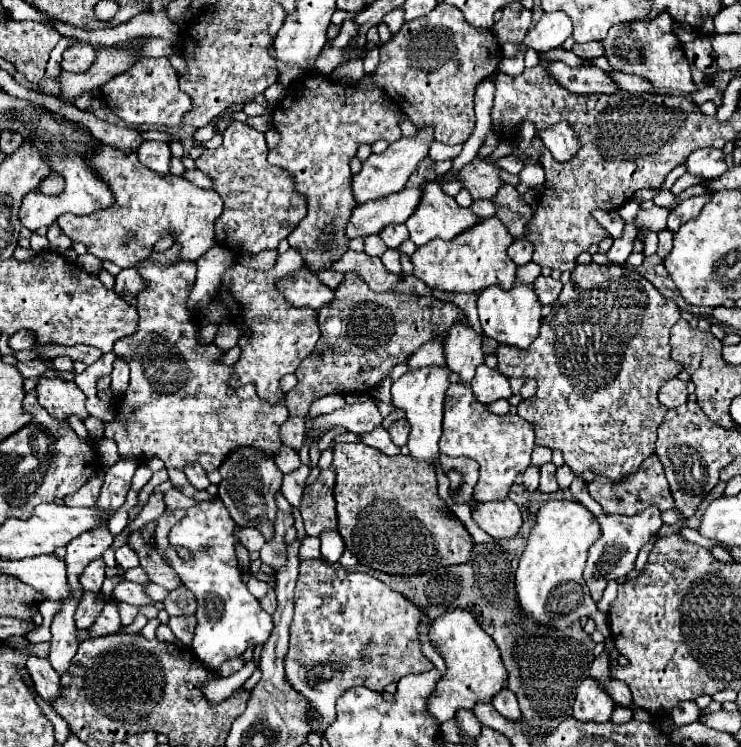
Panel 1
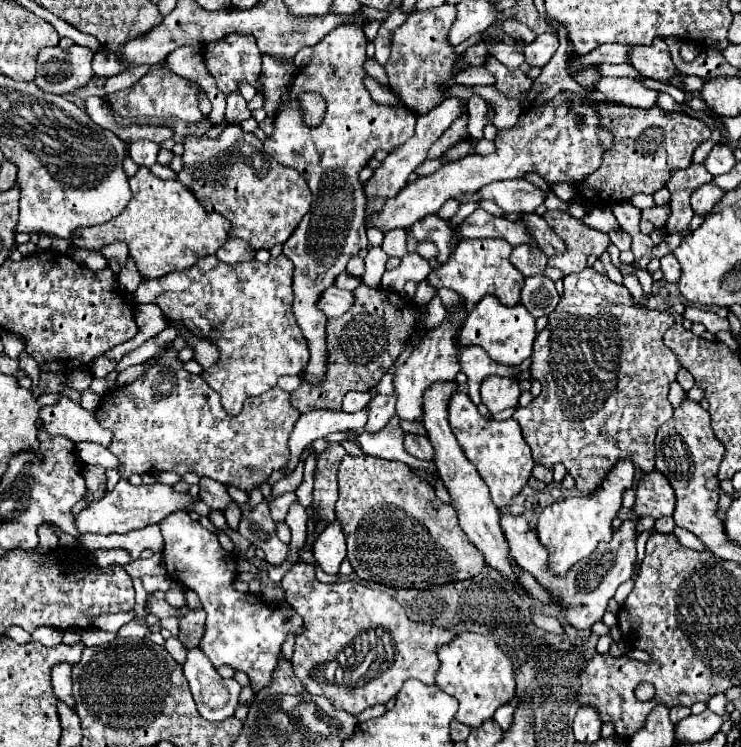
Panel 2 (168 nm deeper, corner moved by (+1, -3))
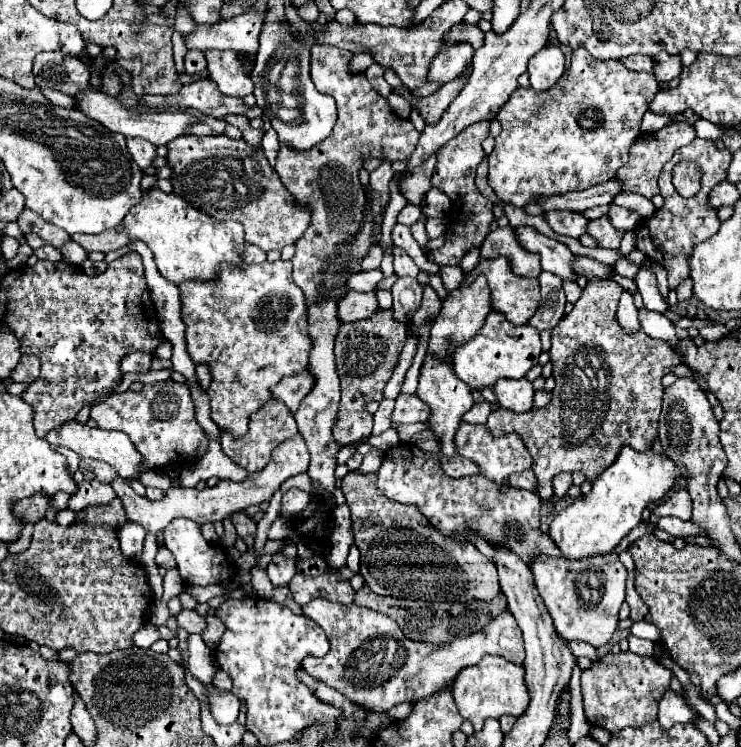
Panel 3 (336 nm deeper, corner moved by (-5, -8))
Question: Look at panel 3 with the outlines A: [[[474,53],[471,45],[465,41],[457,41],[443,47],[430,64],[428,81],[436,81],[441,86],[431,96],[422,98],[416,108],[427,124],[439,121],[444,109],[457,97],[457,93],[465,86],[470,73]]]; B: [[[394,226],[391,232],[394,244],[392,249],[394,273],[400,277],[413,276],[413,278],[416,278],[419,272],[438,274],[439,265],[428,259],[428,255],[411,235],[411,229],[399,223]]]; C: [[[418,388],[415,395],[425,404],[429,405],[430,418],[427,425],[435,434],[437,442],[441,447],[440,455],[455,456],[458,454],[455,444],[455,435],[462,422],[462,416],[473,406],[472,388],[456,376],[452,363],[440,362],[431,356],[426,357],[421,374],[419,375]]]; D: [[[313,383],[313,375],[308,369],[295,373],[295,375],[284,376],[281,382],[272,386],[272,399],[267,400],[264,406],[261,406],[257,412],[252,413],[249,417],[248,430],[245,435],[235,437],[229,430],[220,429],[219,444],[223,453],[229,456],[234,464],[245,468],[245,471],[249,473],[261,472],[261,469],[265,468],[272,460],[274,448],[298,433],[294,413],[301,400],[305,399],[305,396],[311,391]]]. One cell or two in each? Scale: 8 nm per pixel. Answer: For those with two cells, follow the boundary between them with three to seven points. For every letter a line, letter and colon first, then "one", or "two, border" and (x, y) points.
A: two, border (469, 64), (461, 73), (441, 85)
B: two, border (394, 246), (398, 245), (422, 271)
C: one
D: two, border (272, 399), (279, 399), (293, 413)

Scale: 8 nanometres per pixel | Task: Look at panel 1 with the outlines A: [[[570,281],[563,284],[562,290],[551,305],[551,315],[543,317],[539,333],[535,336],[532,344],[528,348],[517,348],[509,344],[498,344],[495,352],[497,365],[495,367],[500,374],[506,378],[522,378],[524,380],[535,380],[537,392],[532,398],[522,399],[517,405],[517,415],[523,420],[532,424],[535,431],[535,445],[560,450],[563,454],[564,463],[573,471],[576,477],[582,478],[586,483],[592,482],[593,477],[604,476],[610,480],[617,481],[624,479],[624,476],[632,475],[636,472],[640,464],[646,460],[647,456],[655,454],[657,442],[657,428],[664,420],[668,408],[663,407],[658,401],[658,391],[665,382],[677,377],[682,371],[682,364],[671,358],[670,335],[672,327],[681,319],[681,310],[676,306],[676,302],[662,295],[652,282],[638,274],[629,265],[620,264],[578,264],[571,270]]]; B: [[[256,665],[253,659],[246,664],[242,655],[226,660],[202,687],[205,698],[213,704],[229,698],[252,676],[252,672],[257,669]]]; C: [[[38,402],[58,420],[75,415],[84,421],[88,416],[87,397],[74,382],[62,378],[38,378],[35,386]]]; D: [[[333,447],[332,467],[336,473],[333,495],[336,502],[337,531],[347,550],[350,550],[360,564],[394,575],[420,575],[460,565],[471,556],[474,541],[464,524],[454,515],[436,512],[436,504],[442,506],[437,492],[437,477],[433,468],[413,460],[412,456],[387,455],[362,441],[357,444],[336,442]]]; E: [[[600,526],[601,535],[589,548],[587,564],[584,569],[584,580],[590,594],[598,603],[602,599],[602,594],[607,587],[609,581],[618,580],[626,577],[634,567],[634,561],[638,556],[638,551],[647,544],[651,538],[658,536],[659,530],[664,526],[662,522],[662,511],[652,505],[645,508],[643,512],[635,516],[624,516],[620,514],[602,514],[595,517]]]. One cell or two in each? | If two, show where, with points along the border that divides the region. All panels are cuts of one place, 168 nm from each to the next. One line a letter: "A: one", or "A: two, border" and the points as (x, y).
A: one
B: two, border (245, 663), (240, 669), (237, 669), (229, 676), (220, 675), (215, 672)
C: one
D: one
E: one

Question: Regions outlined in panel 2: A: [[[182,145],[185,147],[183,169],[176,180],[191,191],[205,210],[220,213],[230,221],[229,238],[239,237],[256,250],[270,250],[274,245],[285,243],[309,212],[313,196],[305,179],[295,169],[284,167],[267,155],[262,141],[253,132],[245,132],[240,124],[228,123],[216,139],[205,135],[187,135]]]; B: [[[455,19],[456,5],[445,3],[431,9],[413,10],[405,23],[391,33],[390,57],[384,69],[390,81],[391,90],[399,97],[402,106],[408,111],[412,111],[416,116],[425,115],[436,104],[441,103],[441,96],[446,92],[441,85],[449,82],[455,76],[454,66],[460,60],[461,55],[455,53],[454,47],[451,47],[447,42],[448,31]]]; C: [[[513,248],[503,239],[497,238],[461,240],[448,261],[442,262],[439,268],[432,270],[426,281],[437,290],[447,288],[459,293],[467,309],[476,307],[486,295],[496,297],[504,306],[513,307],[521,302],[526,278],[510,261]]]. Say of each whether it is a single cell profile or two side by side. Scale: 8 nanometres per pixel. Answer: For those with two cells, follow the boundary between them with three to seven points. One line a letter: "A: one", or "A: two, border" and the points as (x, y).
A: one
B: one
C: one

